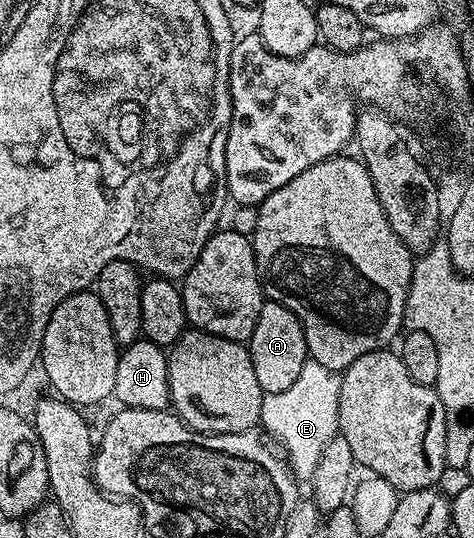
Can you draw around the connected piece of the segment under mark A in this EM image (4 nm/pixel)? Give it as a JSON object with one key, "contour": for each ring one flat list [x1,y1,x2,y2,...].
{"contour":[[266,300,262,304,255,331,249,336,247,348,251,363,255,363,255,376,259,379,259,387,264,393,287,391,287,387,295,383,299,371,303,371,303,363,309,357,301,320,278,301]]}

